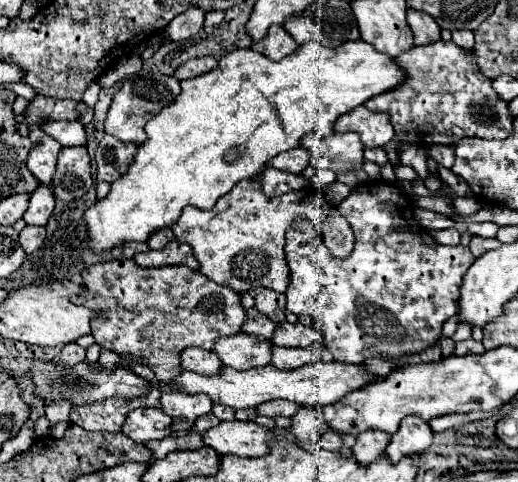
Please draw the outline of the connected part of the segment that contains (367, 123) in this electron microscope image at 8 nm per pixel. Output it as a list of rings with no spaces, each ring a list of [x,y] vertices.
[[[357,106],[351,112],[343,114],[335,122],[335,132],[357,132],[363,146],[385,146],[393,140],[395,130],[391,128],[389,114],[373,112],[367,106]]]

